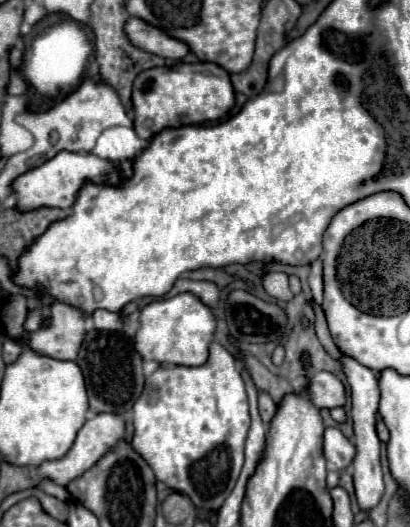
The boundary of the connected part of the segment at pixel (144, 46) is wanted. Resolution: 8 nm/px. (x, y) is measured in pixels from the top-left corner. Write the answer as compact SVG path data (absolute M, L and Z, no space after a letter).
M131 16L125 22L125 36L133 46L139 50L151 52L161 58L171 58L171 60L181 60L185 54L189 54L187 44L181 44L179 40L173 40L171 36L165 36L161 30L145 24L143 20Z

